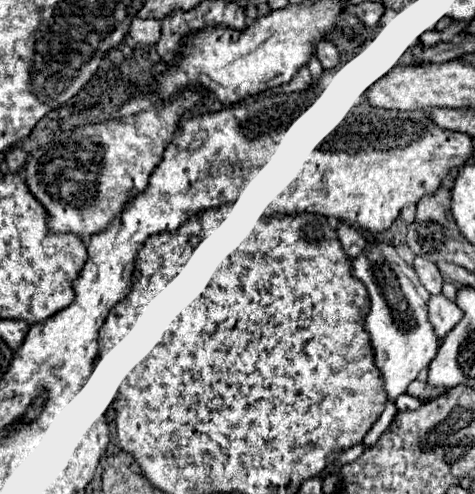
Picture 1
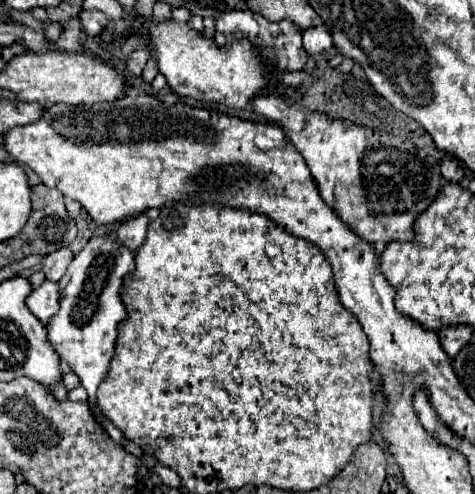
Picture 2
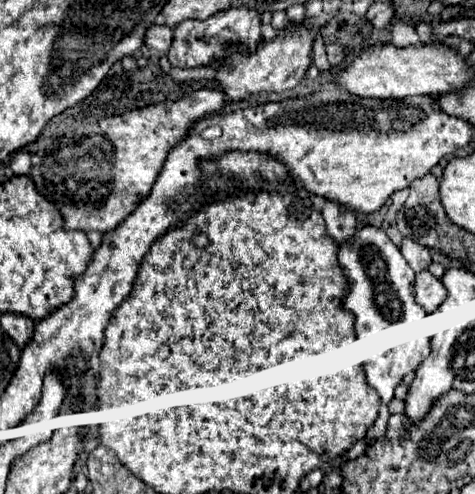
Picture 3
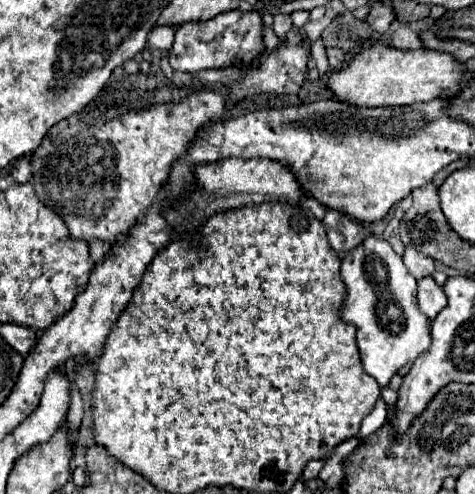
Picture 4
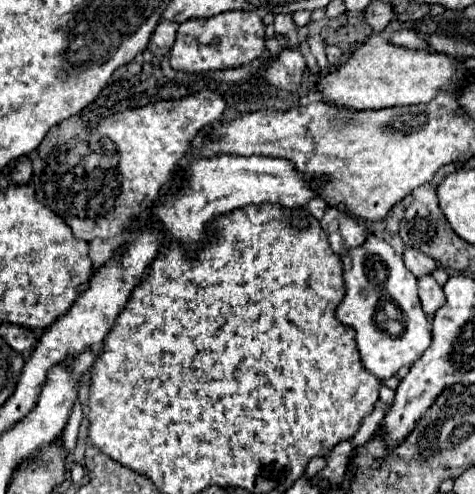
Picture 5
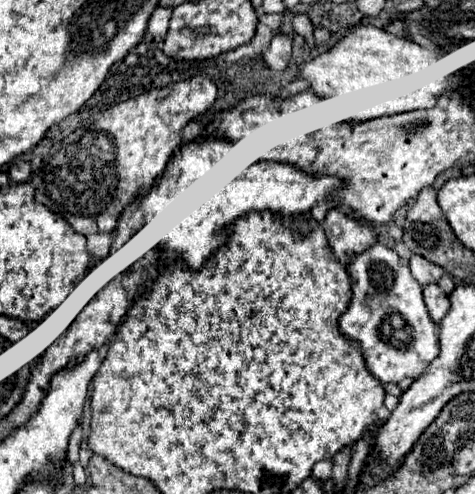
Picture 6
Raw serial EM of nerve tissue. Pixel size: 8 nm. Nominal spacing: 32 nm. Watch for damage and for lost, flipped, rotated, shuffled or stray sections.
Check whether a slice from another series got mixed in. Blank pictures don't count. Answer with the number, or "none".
none

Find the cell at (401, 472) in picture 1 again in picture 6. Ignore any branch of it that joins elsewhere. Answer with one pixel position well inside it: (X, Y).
(454, 448)

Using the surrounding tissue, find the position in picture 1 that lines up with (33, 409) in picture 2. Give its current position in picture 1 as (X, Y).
(449, 416)

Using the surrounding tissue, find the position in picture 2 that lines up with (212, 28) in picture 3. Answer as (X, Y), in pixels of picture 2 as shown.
(262, 30)

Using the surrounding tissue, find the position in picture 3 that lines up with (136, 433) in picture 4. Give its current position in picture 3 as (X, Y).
(137, 437)

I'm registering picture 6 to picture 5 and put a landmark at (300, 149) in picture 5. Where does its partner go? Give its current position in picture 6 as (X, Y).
(304, 155)

